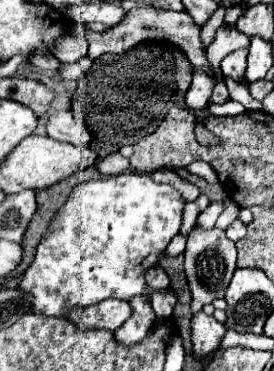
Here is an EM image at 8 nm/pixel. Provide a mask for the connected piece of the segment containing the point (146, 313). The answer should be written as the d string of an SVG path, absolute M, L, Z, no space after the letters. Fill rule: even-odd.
M135 296L129 302L133 304L133 316L121 328L117 328L113 332L113 338L117 344L137 346L147 336L147 332L155 324L157 316L153 316L153 308L143 296Z

